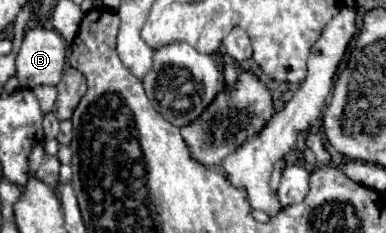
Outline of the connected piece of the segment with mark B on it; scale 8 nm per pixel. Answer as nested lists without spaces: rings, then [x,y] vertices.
[[[44,27],[28,29],[22,47],[16,55],[16,71],[20,87],[58,85],[66,63],[66,43]]]

